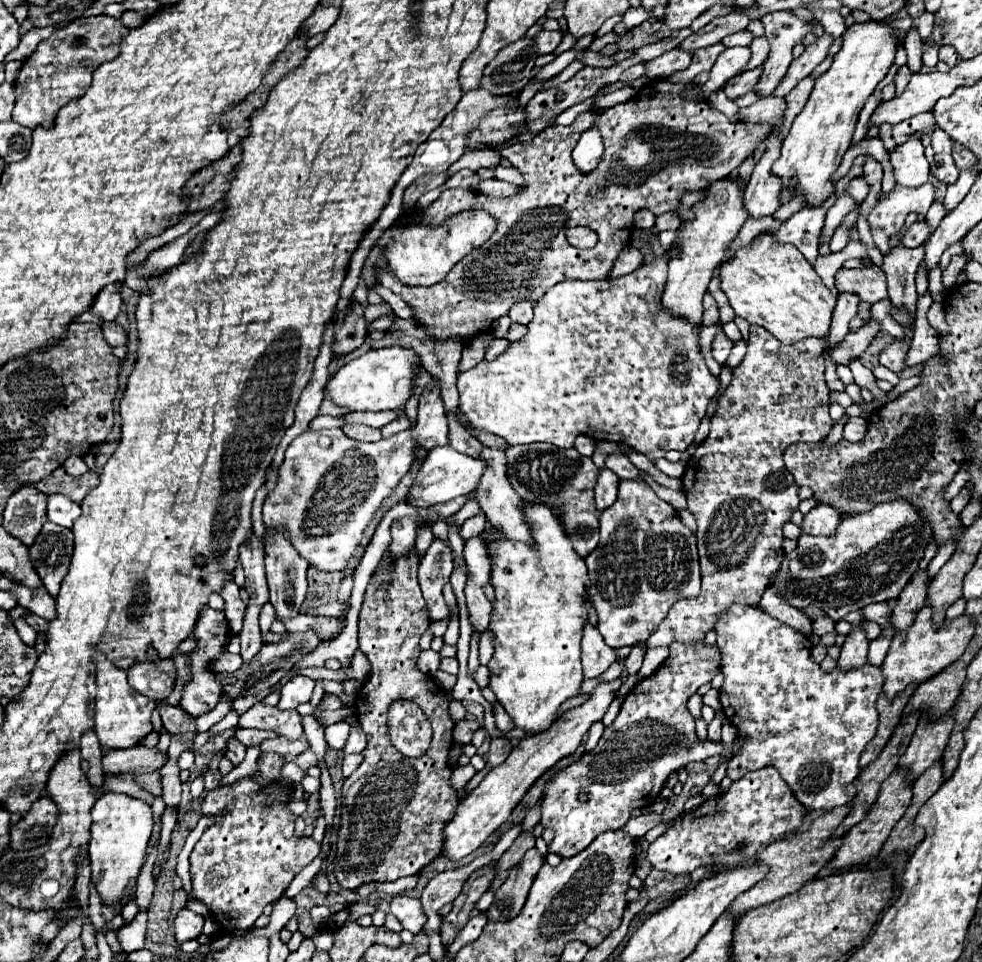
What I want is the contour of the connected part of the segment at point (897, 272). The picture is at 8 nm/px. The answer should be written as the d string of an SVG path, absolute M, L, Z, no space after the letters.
M923 245L914 249L897 246L885 257L883 271L887 275L888 296L891 297L893 307L916 311L919 295L915 291L915 273L923 257Z

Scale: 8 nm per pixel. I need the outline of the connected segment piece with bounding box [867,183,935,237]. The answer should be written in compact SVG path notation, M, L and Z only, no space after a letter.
M923 183L921 187L899 187L895 185L889 193L879 193L879 203L869 213L867 221L871 229L883 229L887 237L895 237L903 231L905 219L909 213L921 213L931 207L935 189L931 183Z

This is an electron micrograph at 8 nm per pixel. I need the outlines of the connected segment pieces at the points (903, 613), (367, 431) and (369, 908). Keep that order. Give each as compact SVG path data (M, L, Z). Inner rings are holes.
M923 569L913 575L913 579L907 583L907 587L901 591L899 601L893 609L891 623L895 627L895 633L907 631L915 619L915 613L927 603L927 587L931 579L929 573Z
M359 423L345 425L343 431L351 439L357 439L357 441L379 441L381 439L381 431L379 429L373 429L373 427L367 427L367 425L359 425Z
M365 901L363 903L355 903L355 905L351 905L351 917L349 919L353 921L353 919L365 915L365 913L371 915L373 911L375 911L375 905L371 905L371 903L365 903Z

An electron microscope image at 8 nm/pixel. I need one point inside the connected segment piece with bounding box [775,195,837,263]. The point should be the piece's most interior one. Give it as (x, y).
(802, 230)

